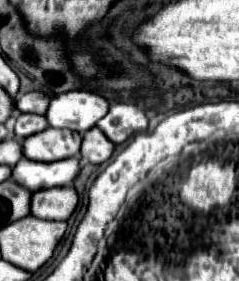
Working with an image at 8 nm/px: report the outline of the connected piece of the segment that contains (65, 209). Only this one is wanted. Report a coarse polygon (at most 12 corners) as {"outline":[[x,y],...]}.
{"outline":[[74,187],[32,193],[32,215],[66,221],[78,205]]}

